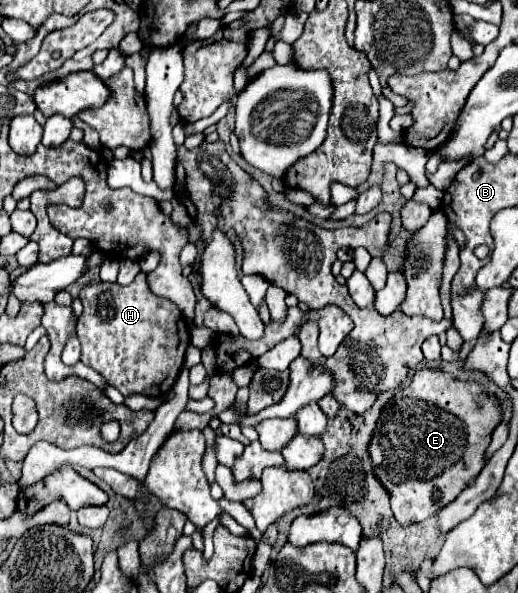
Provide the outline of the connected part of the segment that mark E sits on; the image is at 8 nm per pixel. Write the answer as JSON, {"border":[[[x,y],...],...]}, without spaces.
{"border":[[[436,367],[418,369],[410,385],[384,405],[368,443],[374,477],[390,495],[394,519],[400,525],[420,523],[452,503],[486,465],[486,449],[500,421],[500,401],[480,383],[460,381]]]}

